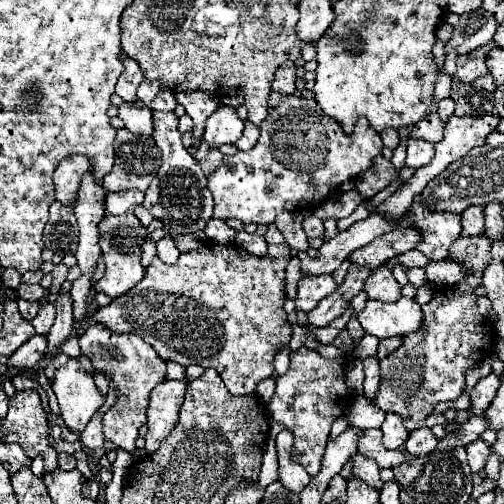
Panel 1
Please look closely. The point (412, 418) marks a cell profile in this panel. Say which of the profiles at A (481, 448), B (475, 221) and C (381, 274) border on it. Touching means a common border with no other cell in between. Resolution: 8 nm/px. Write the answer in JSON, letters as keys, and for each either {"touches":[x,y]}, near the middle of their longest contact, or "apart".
{"A":"apart","B":{"touches":[472,236]},"C":"apart"}

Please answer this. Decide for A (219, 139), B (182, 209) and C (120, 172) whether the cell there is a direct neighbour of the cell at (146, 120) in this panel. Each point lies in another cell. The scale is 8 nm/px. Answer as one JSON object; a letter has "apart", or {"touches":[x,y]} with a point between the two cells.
{"A":"apart","B":{"touches":[153,123]},"C":{"touches":[136,133]}}

